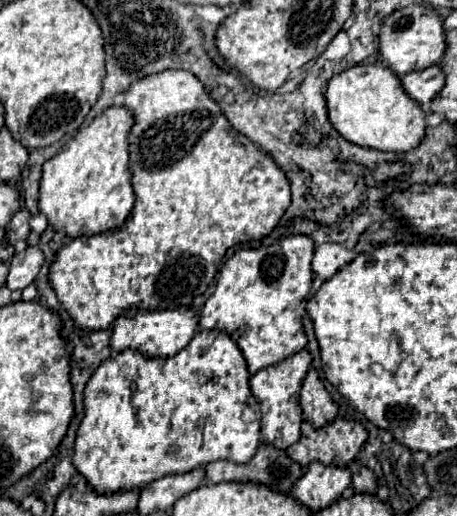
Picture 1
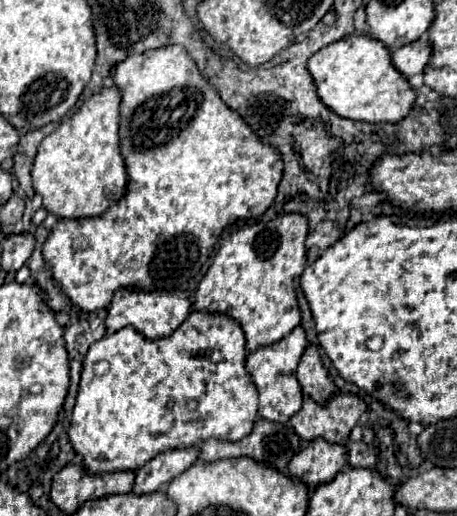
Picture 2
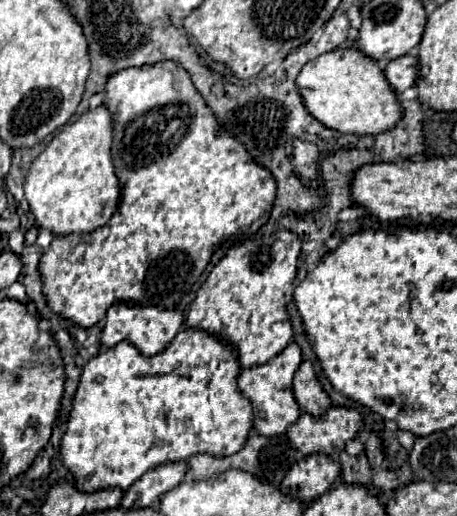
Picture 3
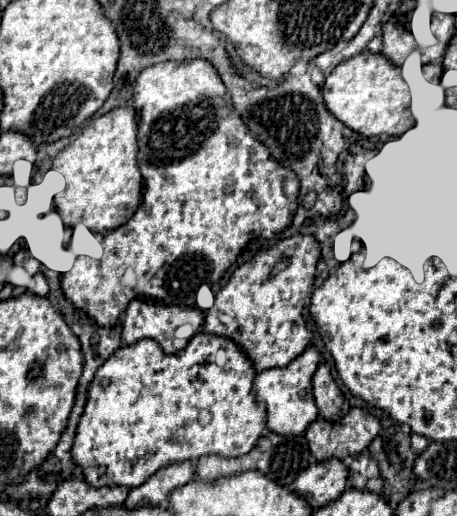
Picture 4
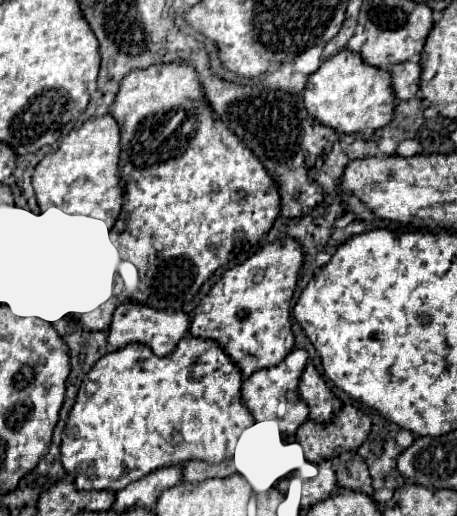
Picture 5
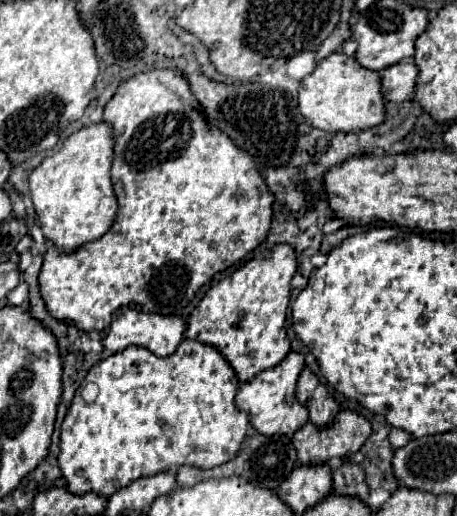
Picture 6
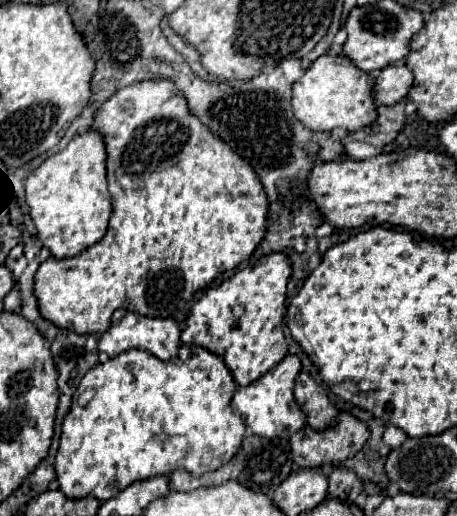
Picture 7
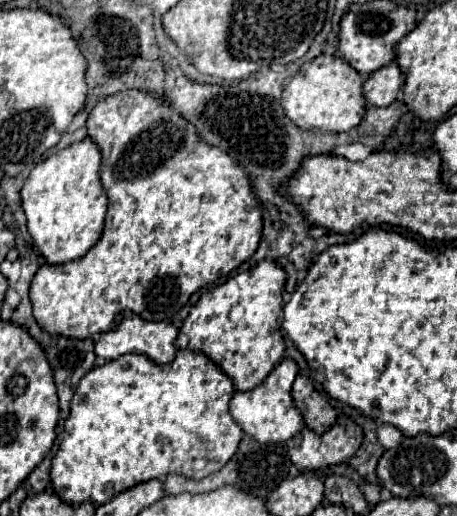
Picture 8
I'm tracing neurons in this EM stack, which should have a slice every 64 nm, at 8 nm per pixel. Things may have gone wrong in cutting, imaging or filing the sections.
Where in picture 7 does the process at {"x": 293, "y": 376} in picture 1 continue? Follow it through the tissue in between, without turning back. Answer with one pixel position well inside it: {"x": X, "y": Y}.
{"x": 269, "y": 408}

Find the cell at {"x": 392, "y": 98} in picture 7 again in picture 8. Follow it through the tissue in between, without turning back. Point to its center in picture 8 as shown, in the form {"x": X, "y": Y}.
{"x": 382, "y": 89}

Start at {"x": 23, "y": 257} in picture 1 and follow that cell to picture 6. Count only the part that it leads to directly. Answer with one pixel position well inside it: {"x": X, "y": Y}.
{"x": 6, "y": 276}

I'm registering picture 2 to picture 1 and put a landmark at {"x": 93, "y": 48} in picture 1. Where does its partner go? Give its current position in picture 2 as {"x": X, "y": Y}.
{"x": 88, "y": 24}

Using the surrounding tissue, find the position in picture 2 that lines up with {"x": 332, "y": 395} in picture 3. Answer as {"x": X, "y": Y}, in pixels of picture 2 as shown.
{"x": 334, "y": 384}

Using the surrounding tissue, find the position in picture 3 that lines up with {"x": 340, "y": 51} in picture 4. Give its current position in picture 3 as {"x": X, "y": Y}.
{"x": 306, "y": 50}

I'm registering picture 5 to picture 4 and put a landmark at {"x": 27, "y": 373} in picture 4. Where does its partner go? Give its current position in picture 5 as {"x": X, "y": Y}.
{"x": 18, "y": 375}

